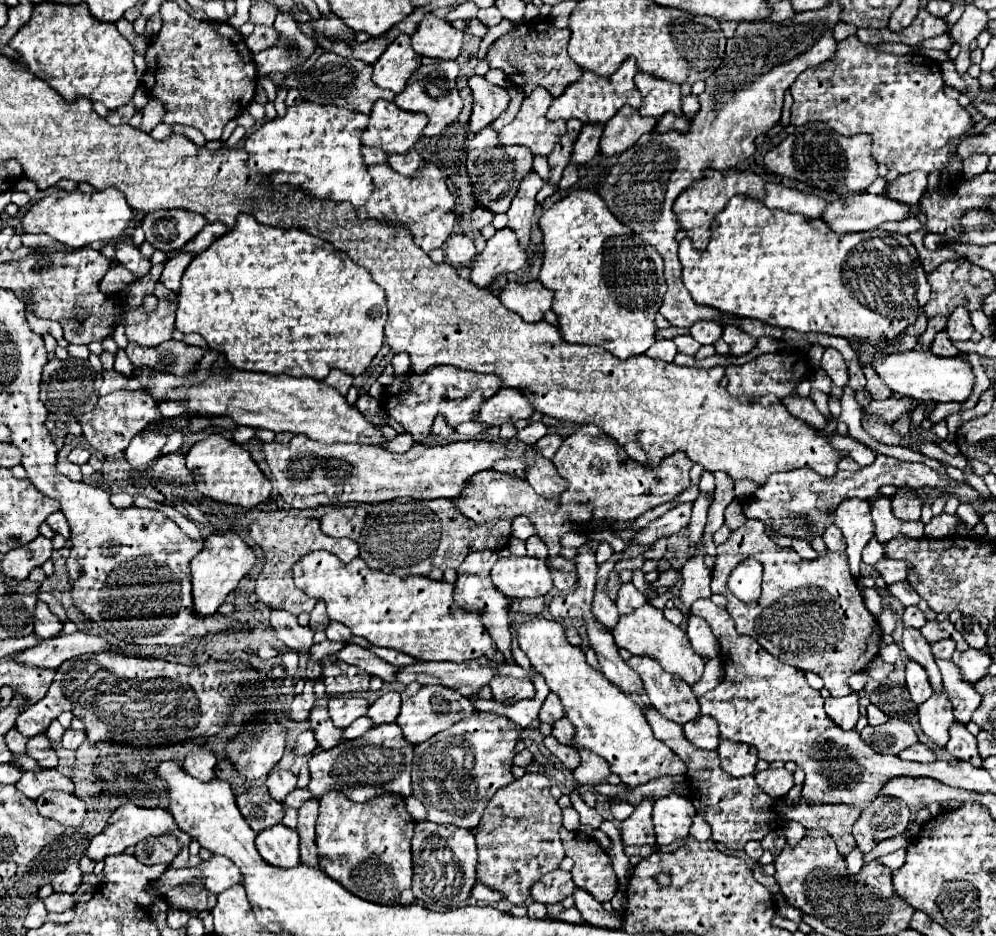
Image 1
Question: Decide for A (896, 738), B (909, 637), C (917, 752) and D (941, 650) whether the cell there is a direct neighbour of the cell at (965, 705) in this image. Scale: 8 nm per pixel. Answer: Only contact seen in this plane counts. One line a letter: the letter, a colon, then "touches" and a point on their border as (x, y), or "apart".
A: apart
B: touches (940, 672)
C: apart
D: touches (942, 658)

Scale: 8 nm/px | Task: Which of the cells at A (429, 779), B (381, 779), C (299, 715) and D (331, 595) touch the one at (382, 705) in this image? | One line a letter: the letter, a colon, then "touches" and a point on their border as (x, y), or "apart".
A: apart
B: touches (383, 723)
C: apart
D: apart

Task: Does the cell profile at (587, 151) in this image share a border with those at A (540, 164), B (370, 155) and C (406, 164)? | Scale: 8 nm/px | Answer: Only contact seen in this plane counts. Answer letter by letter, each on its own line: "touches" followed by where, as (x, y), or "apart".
A: apart
B: apart
C: apart

